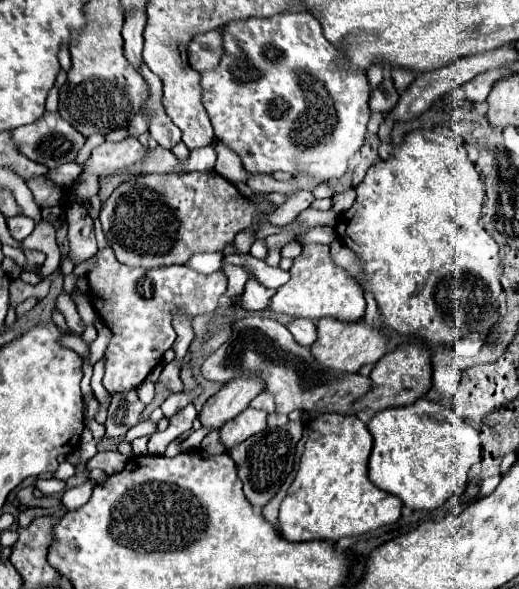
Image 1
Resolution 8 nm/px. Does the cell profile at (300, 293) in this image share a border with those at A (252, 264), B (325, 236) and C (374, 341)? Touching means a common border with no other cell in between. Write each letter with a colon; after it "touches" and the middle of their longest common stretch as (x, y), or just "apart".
A: touches (285, 282)
B: touches (316, 242)
C: touches (339, 320)

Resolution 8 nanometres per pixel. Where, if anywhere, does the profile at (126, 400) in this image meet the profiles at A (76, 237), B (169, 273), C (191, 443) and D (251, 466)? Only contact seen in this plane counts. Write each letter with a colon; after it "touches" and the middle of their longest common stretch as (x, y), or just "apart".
A: apart
B: touches (124, 390)
C: apart
D: apart

